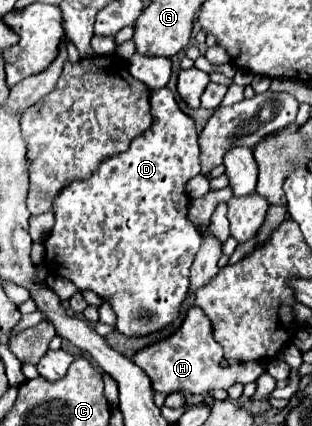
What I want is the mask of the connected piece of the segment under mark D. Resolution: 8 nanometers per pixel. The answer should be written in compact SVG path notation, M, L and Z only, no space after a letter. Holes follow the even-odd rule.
M159 88L151 92L151 114L153 116L153 124L147 132L139 134L137 138L131 140L131 146L121 152L121 154L115 154L115 156L109 156L105 158L99 168L95 170L95 174L87 180L73 180L69 186L65 186L63 190L57 192L55 200L53 200L53 212L55 212L55 226L53 230L49 232L49 236L43 240L43 246L45 246L45 260L47 260L47 266L51 270L53 276L59 276L59 278L67 278L71 280L79 290L93 290L95 294L99 294L103 300L107 300L113 308L113 312L117 314L117 330L125 336L147 336L147 334L153 334L153 332L159 332L163 328L167 328L169 324L173 324L177 318L179 318L179 310L181 310L181 304L187 296L187 284L189 284L189 268L195 260L195 254L199 252L199 246L201 246L201 232L195 228L195 224L189 220L189 196L185 192L185 184L197 176L201 172L201 160L199 160L199 144L197 144L197 128L195 128L195 122L183 114L175 102L175 96L169 88ZM99 200L105 204L107 210L111 212L99 212Z

